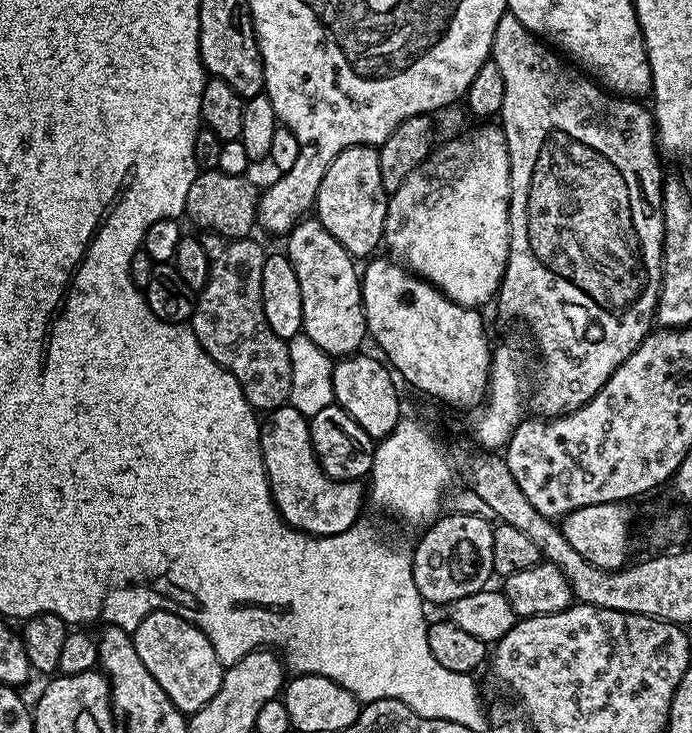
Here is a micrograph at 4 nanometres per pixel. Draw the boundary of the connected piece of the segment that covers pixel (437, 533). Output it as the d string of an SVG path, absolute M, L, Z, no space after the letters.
M453 511L452 516L441 515L423 529L424 537L411 549L414 586L429 605L453 604L466 594L474 594L489 587L494 573L494 527L492 520L484 520L475 512Z

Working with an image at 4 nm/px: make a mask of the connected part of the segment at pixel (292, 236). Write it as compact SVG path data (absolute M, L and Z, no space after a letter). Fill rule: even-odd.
M305 218L295 224L286 237L286 243L286 255L294 266L294 274L298 274L298 286L302 290L303 335L333 358L359 353L369 335L357 261L315 218Z

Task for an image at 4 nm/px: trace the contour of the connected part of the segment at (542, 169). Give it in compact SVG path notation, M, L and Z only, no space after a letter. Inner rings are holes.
M505 14L498 22L498 30L494 30L491 59L496 61L498 70L502 70L502 78L506 82L506 98L502 98L498 124L504 129L508 157L512 159L512 197L508 200L508 261L500 283L498 305L502 315L521 320L528 327L529 334L536 339L536 348L540 351L540 377L537 380L535 377L530 392L530 408L536 411L533 413L537 417L555 418L570 414L590 402L590 398L594 398L594 394L606 386L610 374L614 374L614 370L618 370L618 366L622 366L622 362L626 362L626 358L630 358L630 354L634 354L634 350L638 350L641 342L653 331L656 303L660 297L664 245L664 190L660 176L661 153L658 151L656 121L653 113L640 105L643 103L605 90L563 55L553 51L545 41L528 32L526 26L522 26L522 22L510 14Z

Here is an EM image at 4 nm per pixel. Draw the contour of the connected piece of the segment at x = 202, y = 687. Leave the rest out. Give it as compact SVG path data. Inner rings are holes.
M151 612L138 622L130 635L134 650L138 650L138 658L142 658L146 670L154 674L154 682L162 686L177 710L185 714L197 712L210 702L210 698L214 698L214 694L218 694L225 665L220 663L214 646L210 646L210 638L206 638L206 634L191 622L173 612Z

